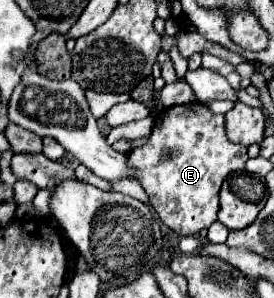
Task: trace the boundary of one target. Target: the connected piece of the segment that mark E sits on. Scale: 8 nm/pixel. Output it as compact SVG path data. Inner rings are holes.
M190 103L190 105L176 105L162 109L156 117L152 135L148 137L148 143L140 149L134 149L128 153L128 163L140 171L140 183L144 191L150 197L152 207L160 215L160 219L178 235L196 235L200 229L210 227L218 219L218 191L222 181L232 171L244 169L244 163L248 161L246 147L230 143L224 133L224 115L212 115L206 105L202 103ZM162 149L170 149L172 159L162 161Z

